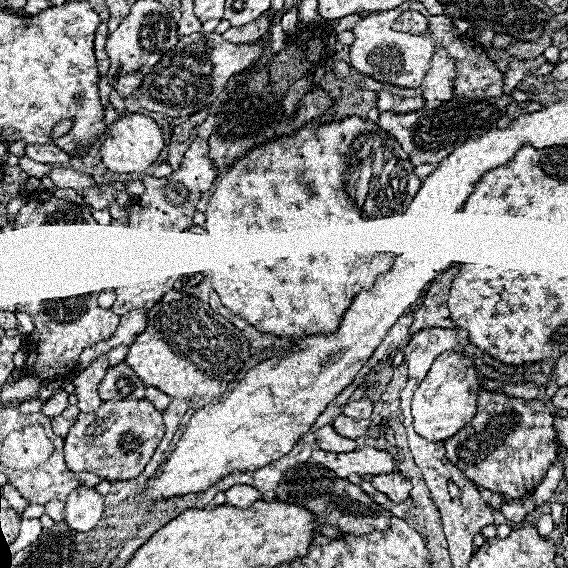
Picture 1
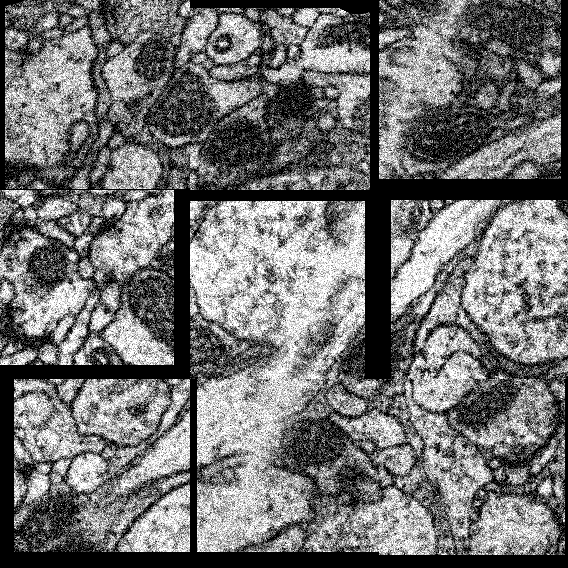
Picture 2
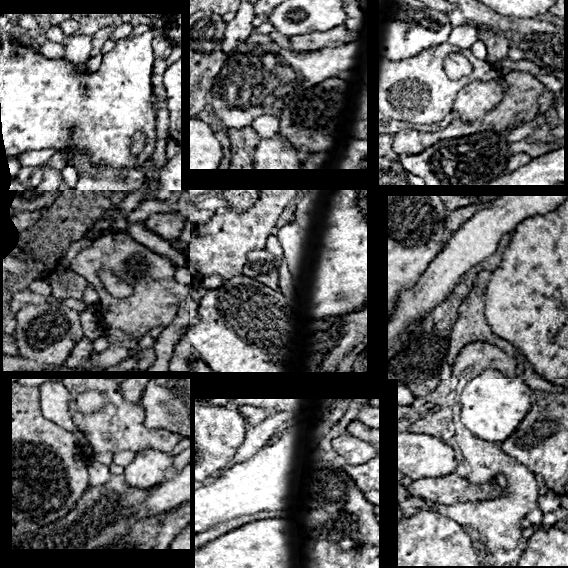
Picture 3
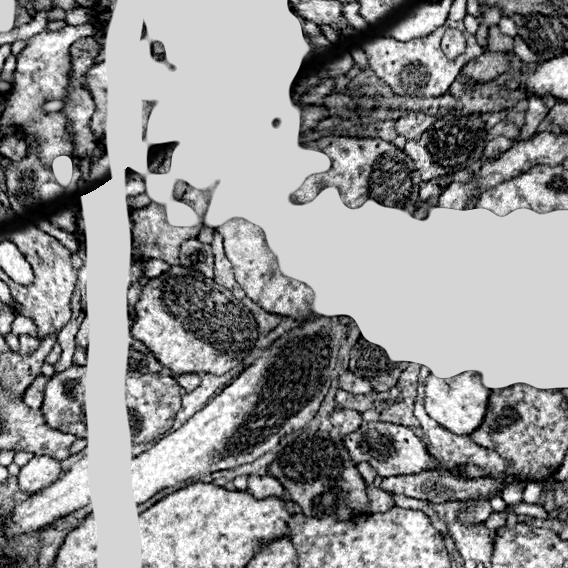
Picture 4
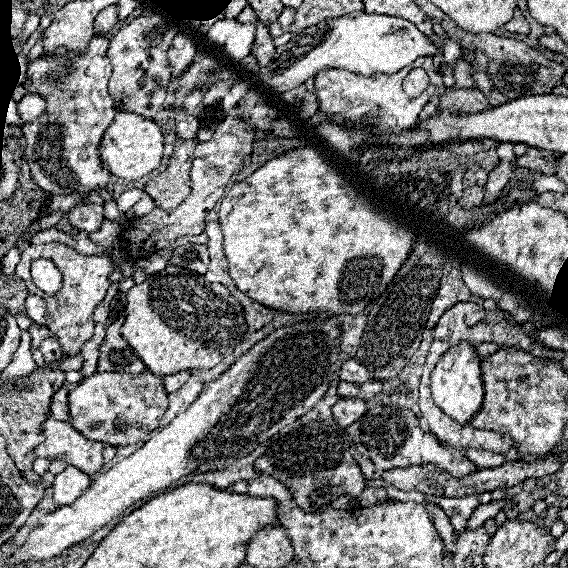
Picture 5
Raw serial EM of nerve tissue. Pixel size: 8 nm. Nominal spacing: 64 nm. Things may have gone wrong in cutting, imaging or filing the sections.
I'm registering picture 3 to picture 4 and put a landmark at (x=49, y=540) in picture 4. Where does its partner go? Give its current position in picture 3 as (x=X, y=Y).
(x=153, y=538)

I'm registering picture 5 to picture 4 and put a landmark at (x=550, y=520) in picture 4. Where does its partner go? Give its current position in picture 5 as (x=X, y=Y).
(x=542, y=509)

